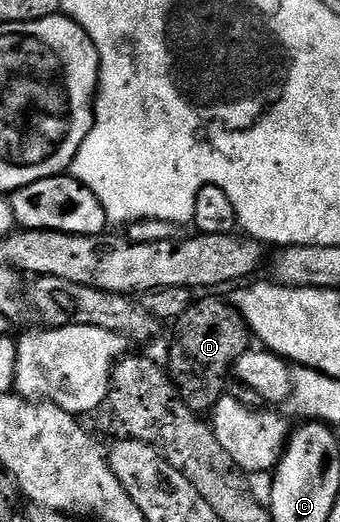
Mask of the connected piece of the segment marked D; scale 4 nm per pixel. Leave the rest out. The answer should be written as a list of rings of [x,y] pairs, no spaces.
[[[210,296],[194,300],[173,323],[174,339],[170,342],[168,365],[170,379],[174,381],[184,404],[188,404],[188,408],[195,410],[199,416],[213,411],[227,389],[227,378],[234,361],[252,346],[252,335],[246,328],[246,321],[233,305],[227,299],[225,302],[222,298],[206,297]]]

